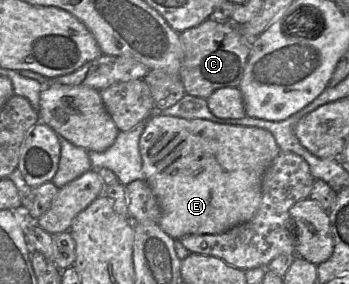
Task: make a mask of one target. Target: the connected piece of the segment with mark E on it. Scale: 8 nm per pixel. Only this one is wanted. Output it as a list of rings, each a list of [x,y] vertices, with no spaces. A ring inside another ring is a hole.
[[[159,112],[145,122],[139,150],[144,181],[150,186],[161,211],[159,226],[174,240],[193,234],[221,234],[250,221],[260,207],[263,176],[281,152],[273,135],[262,128],[226,125],[206,119],[188,120]]]

